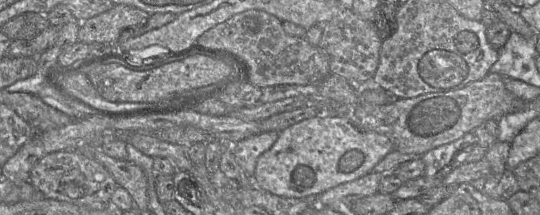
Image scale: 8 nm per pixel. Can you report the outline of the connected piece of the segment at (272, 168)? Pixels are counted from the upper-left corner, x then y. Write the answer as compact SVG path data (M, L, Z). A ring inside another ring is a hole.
M316 116L279 132L273 146L258 157L252 180L261 190L280 197L314 198L370 173L393 150L387 137L365 130L348 118Z

